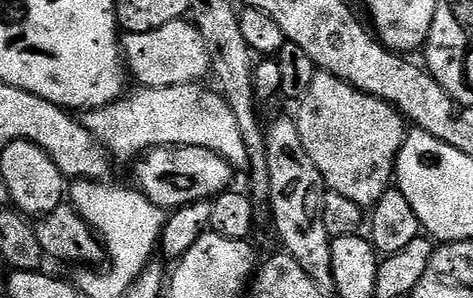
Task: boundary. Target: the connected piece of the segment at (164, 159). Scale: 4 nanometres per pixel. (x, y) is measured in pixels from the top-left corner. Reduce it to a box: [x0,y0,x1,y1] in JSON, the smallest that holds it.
[135,146,234,210]

